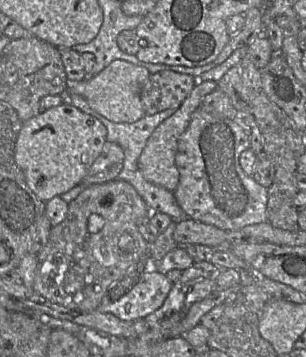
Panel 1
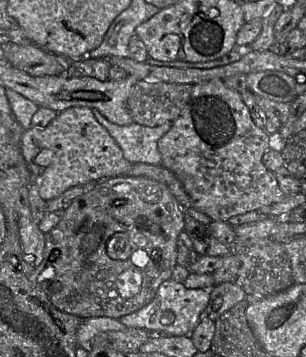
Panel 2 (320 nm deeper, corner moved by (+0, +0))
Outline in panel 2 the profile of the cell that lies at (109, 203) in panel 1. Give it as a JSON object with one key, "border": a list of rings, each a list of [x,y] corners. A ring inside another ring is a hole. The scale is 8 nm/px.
{"border":[[[118,176],[100,179],[88,193],[75,199],[64,210],[59,223],[45,233],[44,259],[42,263],[28,276],[29,280],[42,289],[51,303],[60,311],[75,315],[81,319],[92,317],[121,317],[138,311],[155,297],[158,287],[165,280],[171,279],[172,271],[177,265],[178,236],[185,227],[185,212],[166,184],[147,177]]]}

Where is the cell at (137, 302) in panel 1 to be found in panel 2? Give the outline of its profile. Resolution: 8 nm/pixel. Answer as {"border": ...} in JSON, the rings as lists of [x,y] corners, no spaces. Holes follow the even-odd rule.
{"border":[[[168,279],[160,284],[155,297],[150,303],[118,320],[128,329],[145,329],[151,335],[191,336],[191,333],[200,322],[201,313],[209,303],[210,290],[203,288],[189,289],[182,283]]]}

